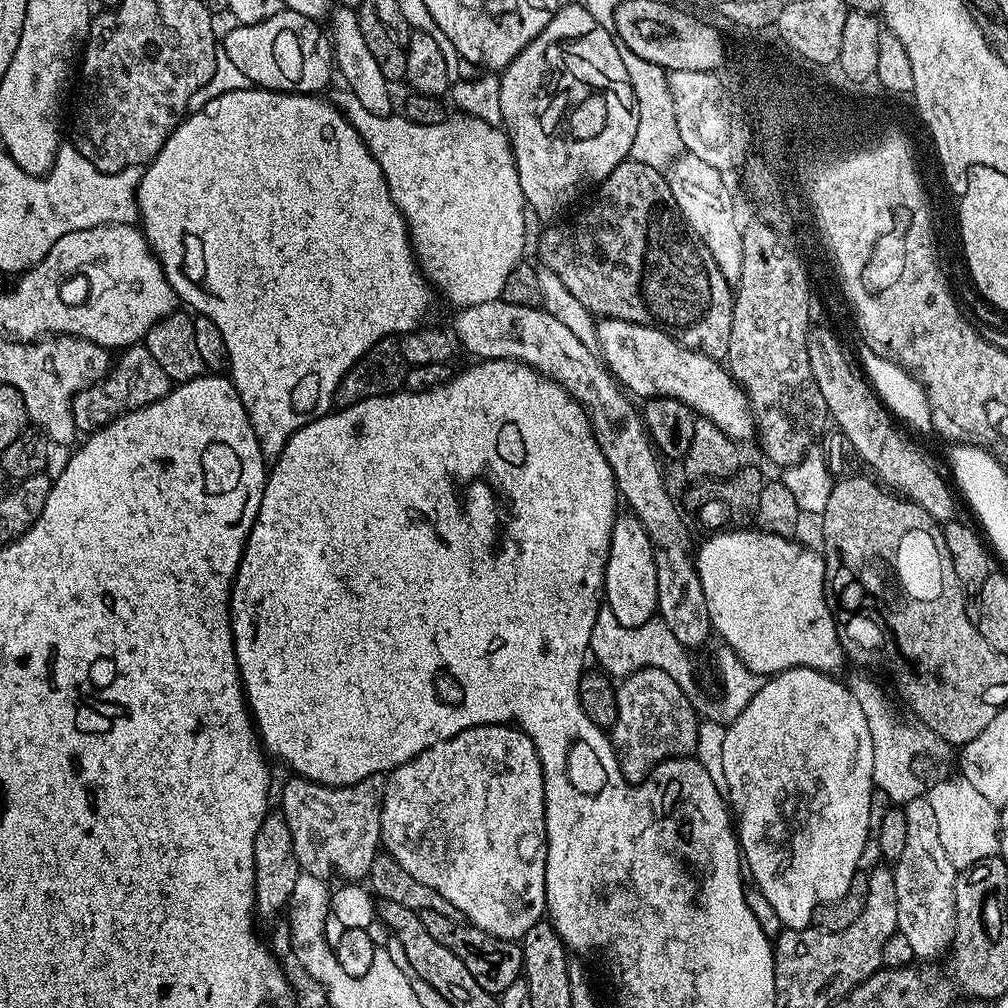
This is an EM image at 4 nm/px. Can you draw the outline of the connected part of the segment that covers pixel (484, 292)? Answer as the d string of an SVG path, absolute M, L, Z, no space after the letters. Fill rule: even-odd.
M337 88L337 92L330 96L331 103L347 118L350 126L358 130L362 142L366 142L370 154L378 162L392 201L400 207L408 224L412 250L416 253L416 262L425 280L439 295L441 292L450 303L456 304L457 309L501 299L510 270L514 270L523 257L520 255L524 252L526 213L509 137L497 125L465 114L455 114L437 124L415 124L412 120L403 120L399 114L370 114L370 110L366 110L366 106L362 106L362 102L358 102L358 98L354 98L347 88Z

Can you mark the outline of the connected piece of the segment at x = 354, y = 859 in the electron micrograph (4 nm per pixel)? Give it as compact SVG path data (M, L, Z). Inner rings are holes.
M383 775L368 776L357 784L347 784L344 788L329 788L316 784L313 780L292 778L280 796L279 811L290 828L290 838L294 840L294 854L301 869L309 876L341 876L344 882L360 882L367 877L374 858L378 855L380 843L380 800L384 796Z

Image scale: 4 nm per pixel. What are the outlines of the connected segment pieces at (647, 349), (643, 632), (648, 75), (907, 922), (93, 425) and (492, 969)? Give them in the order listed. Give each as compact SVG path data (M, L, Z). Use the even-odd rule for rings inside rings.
M601 319L596 325L599 353L610 372L633 397L651 398L669 396L686 406L690 406L697 417L707 418L718 426L731 440L745 442L756 436L756 420L752 408L748 405L748 396L744 389L732 379L731 372L719 360L711 360L706 354L682 348L677 340L672 339L662 328L652 328L648 324L635 324L625 320Z
M604 606L601 607L598 618L594 622L594 630L590 630L591 659L593 661L596 659L601 664L597 665L607 675L613 678L623 678L643 668L662 670L670 674L674 682L678 682L680 689L688 695L688 701L703 719L716 720L727 726L738 718L738 714L742 714L742 710L746 710L750 698L758 694L762 680L740 661L733 648L724 646L721 649L716 664L720 667L721 678L724 679L724 696L716 697L700 689L700 684L696 681L696 664L688 657L691 656L689 649L684 648L682 642L678 642L678 638L674 638L674 633L670 630L670 626L666 626L664 620L653 618L642 626L633 628L622 626L622 622L618 622L618 618L614 618L611 610Z
M625 48L621 49L621 54L622 64L626 67L627 78L635 92L639 110L638 129L630 158L663 171L683 153L681 135L678 134L677 119L674 116L673 96L669 92L667 71Z
M927 795L914 798L903 805L903 810L906 814L906 847L902 850L902 858L894 861L894 890L898 890L898 931L909 940L913 957L932 960L943 952L945 955L952 946L952 935L956 929L954 886L958 869L950 862L942 846L938 821Z
M142 342L123 349L119 356L104 379L86 386L73 398L72 413L77 433L91 434L104 427L109 420L121 415L120 403L124 403L123 407L128 410L145 408L147 404L153 404L172 391L174 381L168 377L166 370L162 370L162 366L158 366L158 362L154 362L150 350Z
M422 910L419 914L426 931L466 965L466 970L470 970L471 976L478 981L478 986L482 986L482 990L499 994L506 990L506 986L521 979L524 959L517 941L503 940L494 934L486 934L486 930L478 930L473 924L456 916L438 914L438 910Z

